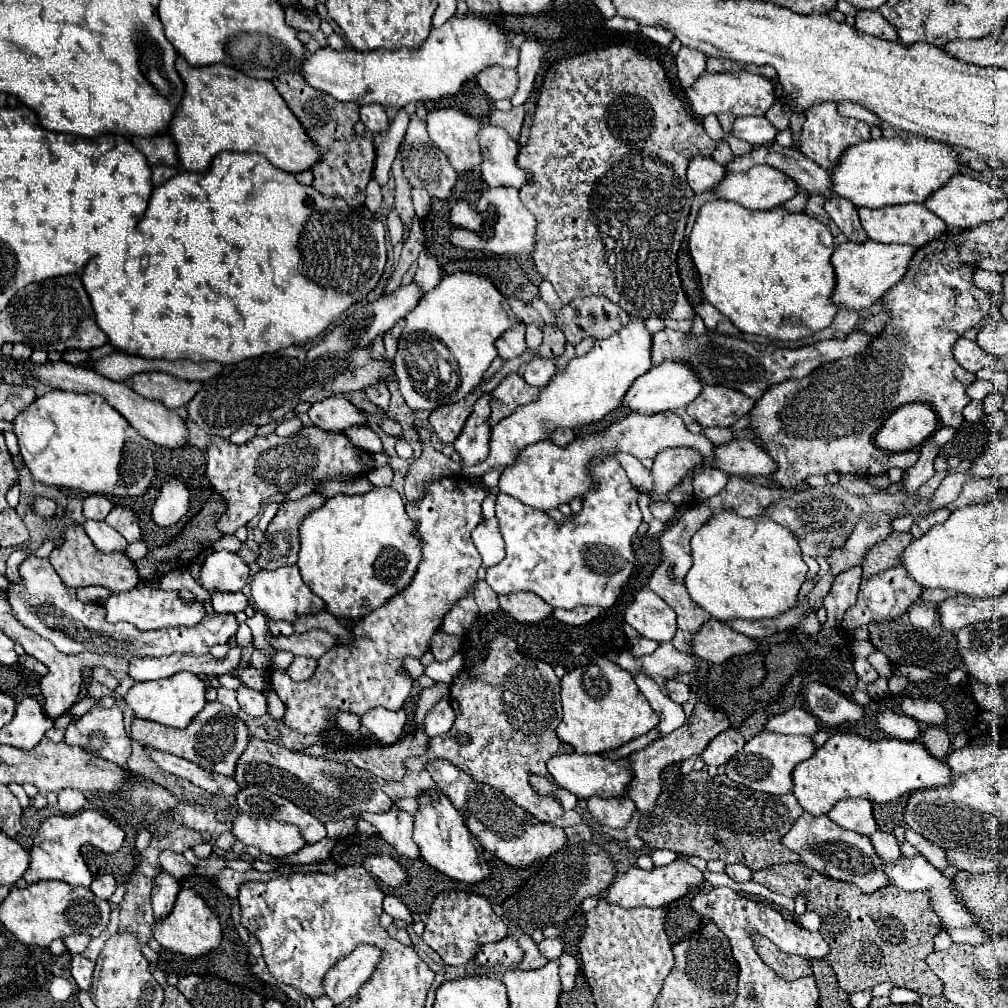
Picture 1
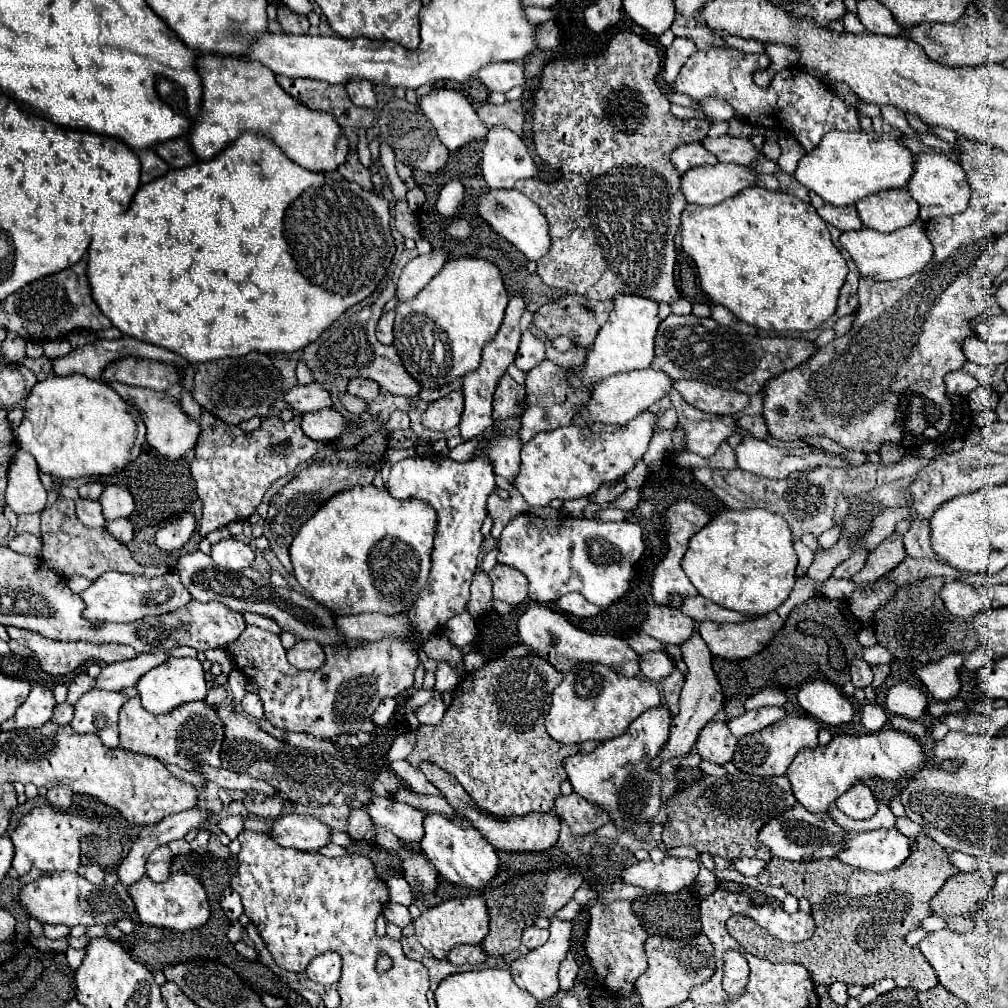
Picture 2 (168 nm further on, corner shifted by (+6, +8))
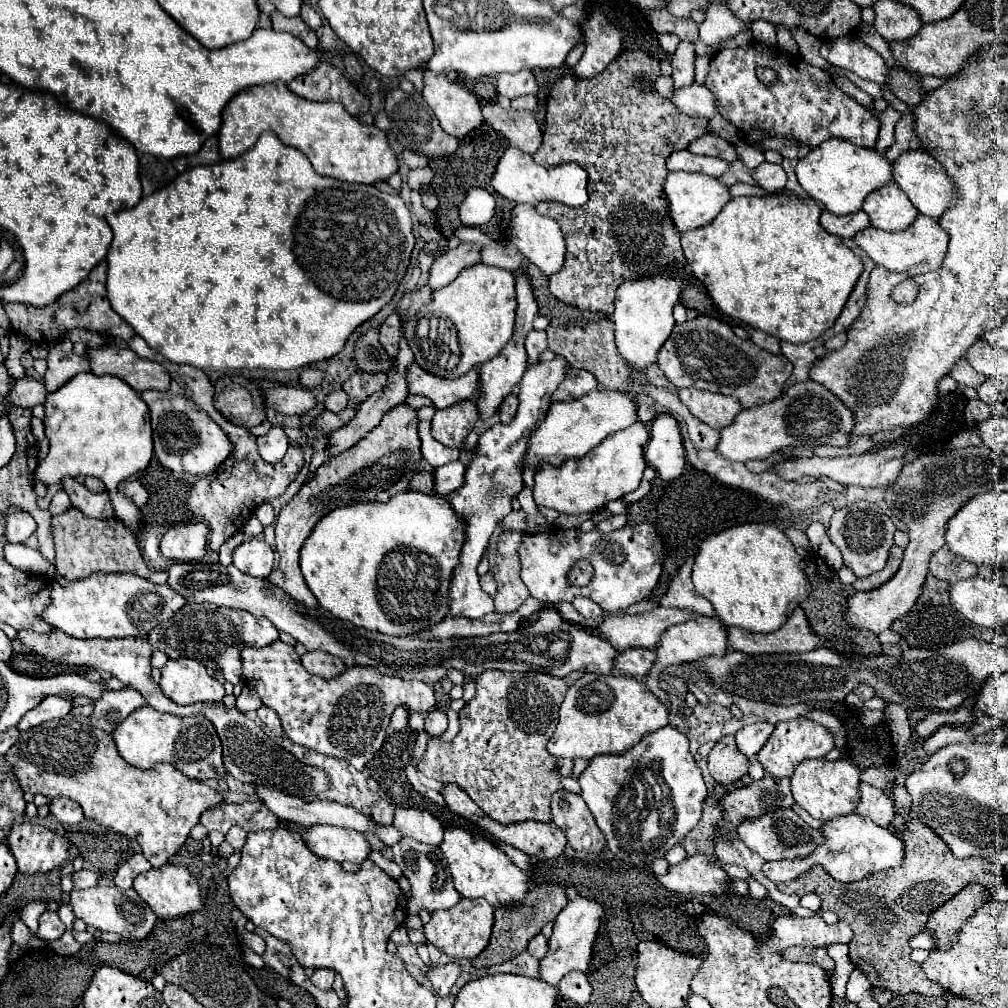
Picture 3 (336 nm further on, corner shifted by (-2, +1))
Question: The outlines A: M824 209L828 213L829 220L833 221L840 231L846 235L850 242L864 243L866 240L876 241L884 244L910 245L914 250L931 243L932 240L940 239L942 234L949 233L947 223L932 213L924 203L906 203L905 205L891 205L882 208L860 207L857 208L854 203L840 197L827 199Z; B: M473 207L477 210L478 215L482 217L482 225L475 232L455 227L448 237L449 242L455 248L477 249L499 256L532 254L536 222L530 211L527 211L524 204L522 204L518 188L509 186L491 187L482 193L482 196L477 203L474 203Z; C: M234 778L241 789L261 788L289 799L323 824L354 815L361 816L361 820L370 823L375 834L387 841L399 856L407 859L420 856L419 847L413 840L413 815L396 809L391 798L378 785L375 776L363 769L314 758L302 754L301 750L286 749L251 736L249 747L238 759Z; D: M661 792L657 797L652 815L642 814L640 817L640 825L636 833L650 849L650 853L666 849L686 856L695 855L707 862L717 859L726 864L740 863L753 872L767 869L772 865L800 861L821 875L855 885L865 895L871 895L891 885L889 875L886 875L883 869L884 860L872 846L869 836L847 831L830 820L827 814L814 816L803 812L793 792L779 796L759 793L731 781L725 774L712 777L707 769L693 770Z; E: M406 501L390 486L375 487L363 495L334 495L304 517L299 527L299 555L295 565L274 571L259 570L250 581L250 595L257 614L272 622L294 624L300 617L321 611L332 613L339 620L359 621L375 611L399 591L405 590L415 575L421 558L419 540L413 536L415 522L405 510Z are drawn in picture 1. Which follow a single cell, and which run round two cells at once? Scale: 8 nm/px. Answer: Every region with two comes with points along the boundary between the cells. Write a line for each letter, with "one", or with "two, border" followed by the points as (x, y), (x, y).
A: two, border (858, 208), (859, 223), (868, 238)
B: one
C: two, border (392, 805), (385, 812), (366, 812), (361, 816)
D: two, border (802, 811), (781, 838), (781, 841), (800, 860)
E: two, border (295, 563), (303, 582), (323, 602), (325, 609)

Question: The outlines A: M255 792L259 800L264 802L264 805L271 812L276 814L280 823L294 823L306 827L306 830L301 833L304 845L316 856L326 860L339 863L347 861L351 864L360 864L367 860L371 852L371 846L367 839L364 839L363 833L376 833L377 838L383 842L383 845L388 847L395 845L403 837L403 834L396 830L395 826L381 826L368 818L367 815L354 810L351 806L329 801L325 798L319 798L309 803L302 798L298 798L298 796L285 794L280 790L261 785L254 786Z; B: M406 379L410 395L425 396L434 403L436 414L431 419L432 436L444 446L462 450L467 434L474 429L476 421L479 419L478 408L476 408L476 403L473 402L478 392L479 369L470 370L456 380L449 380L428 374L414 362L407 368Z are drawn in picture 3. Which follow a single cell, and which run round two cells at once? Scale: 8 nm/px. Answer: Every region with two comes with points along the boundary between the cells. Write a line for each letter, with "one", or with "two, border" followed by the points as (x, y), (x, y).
A: two, border (306, 827), (312, 824), (330, 823), (355, 829), (362, 833)
B: two, border (472, 401), (470, 399), (462, 399), (446, 407), (436, 409)

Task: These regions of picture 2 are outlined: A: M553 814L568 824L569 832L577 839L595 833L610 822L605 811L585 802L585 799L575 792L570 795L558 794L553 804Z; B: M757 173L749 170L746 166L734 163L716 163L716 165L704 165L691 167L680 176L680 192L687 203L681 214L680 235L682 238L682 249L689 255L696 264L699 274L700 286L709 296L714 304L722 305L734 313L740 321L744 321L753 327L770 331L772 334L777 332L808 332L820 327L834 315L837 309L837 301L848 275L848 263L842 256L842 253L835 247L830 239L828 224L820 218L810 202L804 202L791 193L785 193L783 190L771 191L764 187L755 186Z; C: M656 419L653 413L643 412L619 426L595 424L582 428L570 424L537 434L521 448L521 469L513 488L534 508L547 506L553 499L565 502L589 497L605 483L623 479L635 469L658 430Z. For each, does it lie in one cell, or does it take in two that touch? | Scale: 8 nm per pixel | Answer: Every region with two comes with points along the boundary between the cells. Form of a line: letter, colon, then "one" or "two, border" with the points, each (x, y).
A: one
B: two, border (754, 186), (747, 186), (720, 202), (709, 206), (696, 203), (687, 204)
C: one

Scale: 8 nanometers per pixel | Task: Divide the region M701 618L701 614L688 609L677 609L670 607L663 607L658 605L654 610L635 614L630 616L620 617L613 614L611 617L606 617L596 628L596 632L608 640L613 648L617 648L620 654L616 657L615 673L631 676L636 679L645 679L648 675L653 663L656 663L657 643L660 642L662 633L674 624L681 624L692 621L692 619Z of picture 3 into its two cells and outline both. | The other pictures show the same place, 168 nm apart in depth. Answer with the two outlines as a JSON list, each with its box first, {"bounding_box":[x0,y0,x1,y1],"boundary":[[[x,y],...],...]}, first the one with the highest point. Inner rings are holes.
[{"bounding_box":[596,605,701,651],"boundary":[[[658,605],[654,610],[620,617],[606,617],[596,632],[608,640],[618,651],[629,648],[655,649],[662,633],[674,624],[701,618],[701,614],[688,609],[677,609]]]},{"bounding_box":[614,648,656,680],"boundary":[[[629,648],[617,655],[614,672],[644,680],[653,663],[656,663],[655,649]]]}]

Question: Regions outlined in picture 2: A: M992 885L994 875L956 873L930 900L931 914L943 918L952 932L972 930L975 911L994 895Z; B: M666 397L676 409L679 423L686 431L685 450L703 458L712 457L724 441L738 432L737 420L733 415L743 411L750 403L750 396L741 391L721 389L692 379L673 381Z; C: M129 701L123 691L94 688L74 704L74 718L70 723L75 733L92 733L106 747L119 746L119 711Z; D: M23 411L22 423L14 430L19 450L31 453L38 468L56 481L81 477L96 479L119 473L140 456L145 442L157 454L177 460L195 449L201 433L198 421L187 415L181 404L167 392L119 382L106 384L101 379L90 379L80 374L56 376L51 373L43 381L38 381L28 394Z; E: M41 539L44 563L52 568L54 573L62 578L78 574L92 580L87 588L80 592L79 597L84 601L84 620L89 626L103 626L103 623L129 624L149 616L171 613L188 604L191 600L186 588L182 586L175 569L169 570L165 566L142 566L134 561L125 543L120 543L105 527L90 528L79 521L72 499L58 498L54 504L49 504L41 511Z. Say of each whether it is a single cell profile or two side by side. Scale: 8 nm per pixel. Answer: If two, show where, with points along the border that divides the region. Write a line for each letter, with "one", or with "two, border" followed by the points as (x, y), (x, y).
A: one
B: two, border (672, 386), (690, 405), (704, 412), (732, 415)
C: one
D: two, border (109, 385), (140, 414), (145, 424), (146, 441)
E: two, border (169, 570), (151, 576), (107, 570), (92, 580)

